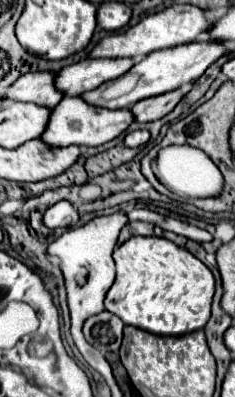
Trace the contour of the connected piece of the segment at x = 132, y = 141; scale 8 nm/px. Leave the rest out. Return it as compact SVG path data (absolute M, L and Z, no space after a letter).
M134 130L134 132L126 134L124 144L126 144L128 148L138 148L138 146L146 144L148 140L150 140L150 132L148 132L148 130Z

